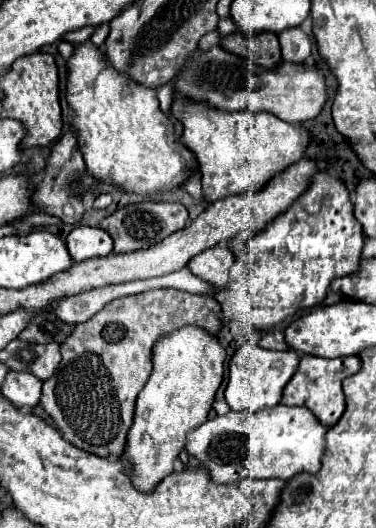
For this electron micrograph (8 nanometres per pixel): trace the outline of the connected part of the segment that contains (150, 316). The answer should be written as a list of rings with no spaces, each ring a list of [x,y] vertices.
[[[160,288],[160,290],[148,290],[136,296],[124,296],[108,302],[98,314],[94,314],[90,320],[78,324],[78,330],[60,346],[62,348],[62,366],[58,374],[44,382],[44,394],[42,394],[42,406],[44,410],[54,418],[58,428],[62,430],[62,436],[72,442],[74,446],[106,458],[120,458],[126,450],[126,438],[128,430],[134,422],[134,408],[136,398],[140,390],[146,386],[152,364],[150,354],[154,342],[188,324],[196,324],[206,328],[210,334],[216,334],[220,328],[218,320],[220,306],[212,296],[206,294],[190,294],[176,288]]]

